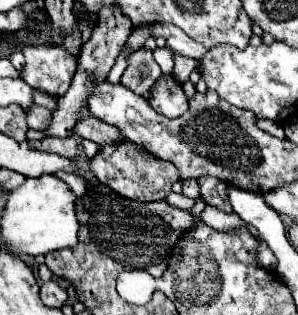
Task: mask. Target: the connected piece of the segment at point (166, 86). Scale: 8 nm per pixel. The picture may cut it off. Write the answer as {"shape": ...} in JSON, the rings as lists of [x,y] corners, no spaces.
{"shape":[[[162,74],[154,86],[150,88],[148,94],[148,104],[162,116],[166,118],[178,118],[186,112],[188,108],[188,98],[182,90],[182,84],[170,76],[170,74]]]}

